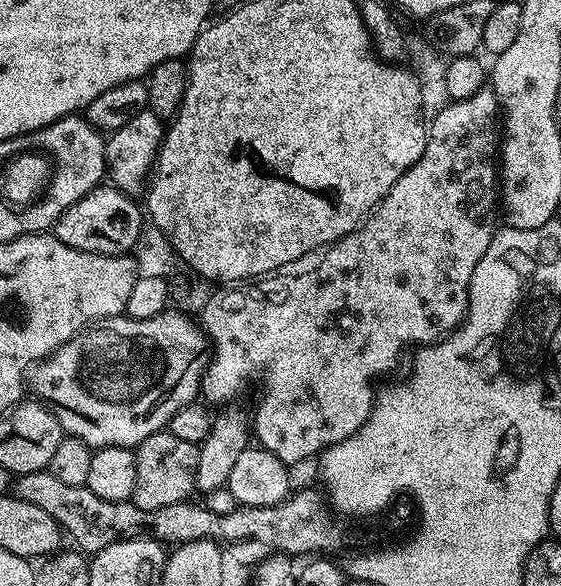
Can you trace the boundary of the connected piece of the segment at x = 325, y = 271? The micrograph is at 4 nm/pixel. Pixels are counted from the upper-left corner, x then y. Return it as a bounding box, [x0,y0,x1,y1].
[201,88,501,464]

